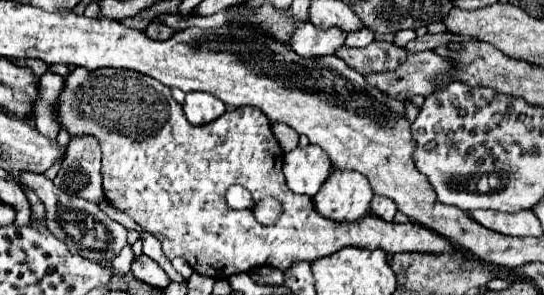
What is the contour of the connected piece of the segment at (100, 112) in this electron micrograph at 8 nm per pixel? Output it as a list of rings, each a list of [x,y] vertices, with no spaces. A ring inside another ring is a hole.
[[[74,69],[70,75],[68,75],[68,83],[62,91],[62,97],[60,97],[60,125],[68,129],[70,137],[74,137],[74,133],[90,133],[92,137],[98,137],[100,141],[100,147],[102,147],[102,177],[104,177],[104,195],[106,199],[118,207],[120,211],[124,211],[126,215],[130,215],[132,219],[136,219],[146,231],[150,231],[156,239],[160,239],[162,243],[162,251],[164,255],[172,261],[174,257],[182,257],[196,273],[200,275],[208,275],[208,277],[214,277],[214,279],[228,279],[230,275],[236,275],[236,273],[248,273],[250,269],[256,269],[258,265],[274,265],[276,269],[290,269],[292,265],[296,265],[298,261],[308,261],[308,263],[314,263],[322,257],[330,257],[334,255],[336,251],[344,249],[344,247],[360,247],[360,249],[382,249],[386,251],[388,255],[394,255],[394,253],[406,253],[406,251],[418,251],[418,253],[438,253],[438,251],[446,251],[446,253],[454,253],[454,247],[444,239],[440,237],[438,233],[430,231],[430,229],[424,229],[422,225],[418,223],[388,223],[388,221],[378,221],[378,217],[374,215],[366,215],[362,217],[360,221],[356,221],[354,225],[342,225],[342,223],[334,223],[334,221],[326,221],[324,217],[318,217],[318,213],[314,213],[314,203],[310,197],[302,197],[302,195],[296,195],[288,189],[286,181],[284,181],[284,173],[282,173],[282,159],[284,159],[284,151],[280,153],[280,143],[276,141],[272,129],[270,129],[270,121],[268,117],[260,111],[260,109],[254,109],[254,107],[238,107],[234,111],[226,111],[222,117],[218,117],[216,121],[208,123],[208,125],[200,125],[200,127],[194,127],[188,123],[188,119],[184,117],[184,111],[182,107],[174,101],[174,97],[170,95],[170,87],[162,85],[160,81],[154,81],[142,73],[136,73],[136,71],[126,71],[126,69],[96,69],[96,71],[86,71],[86,69]],[[230,185],[242,185],[244,189],[248,189],[252,193],[252,199],[254,201],[260,201],[262,197],[266,195],[272,195],[276,197],[282,205],[284,205],[284,213],[280,217],[280,221],[274,225],[274,227],[262,227],[250,209],[242,209],[242,211],[236,211],[236,209],[230,209],[226,205],[226,189]]]

